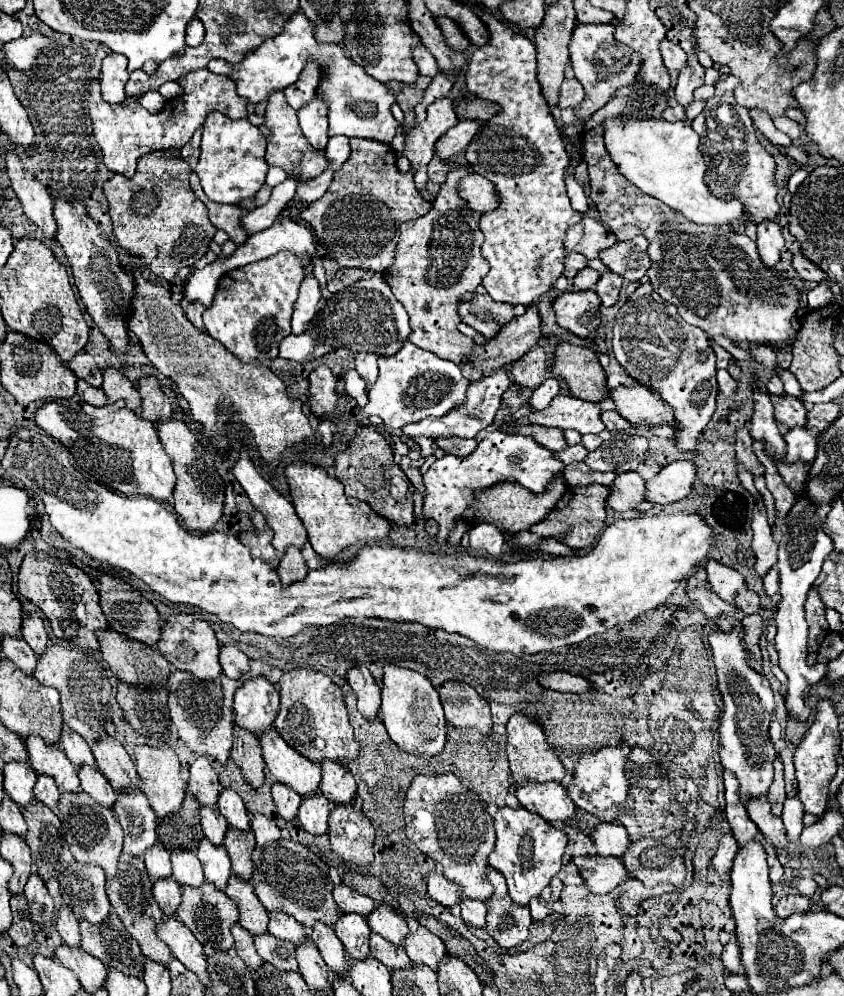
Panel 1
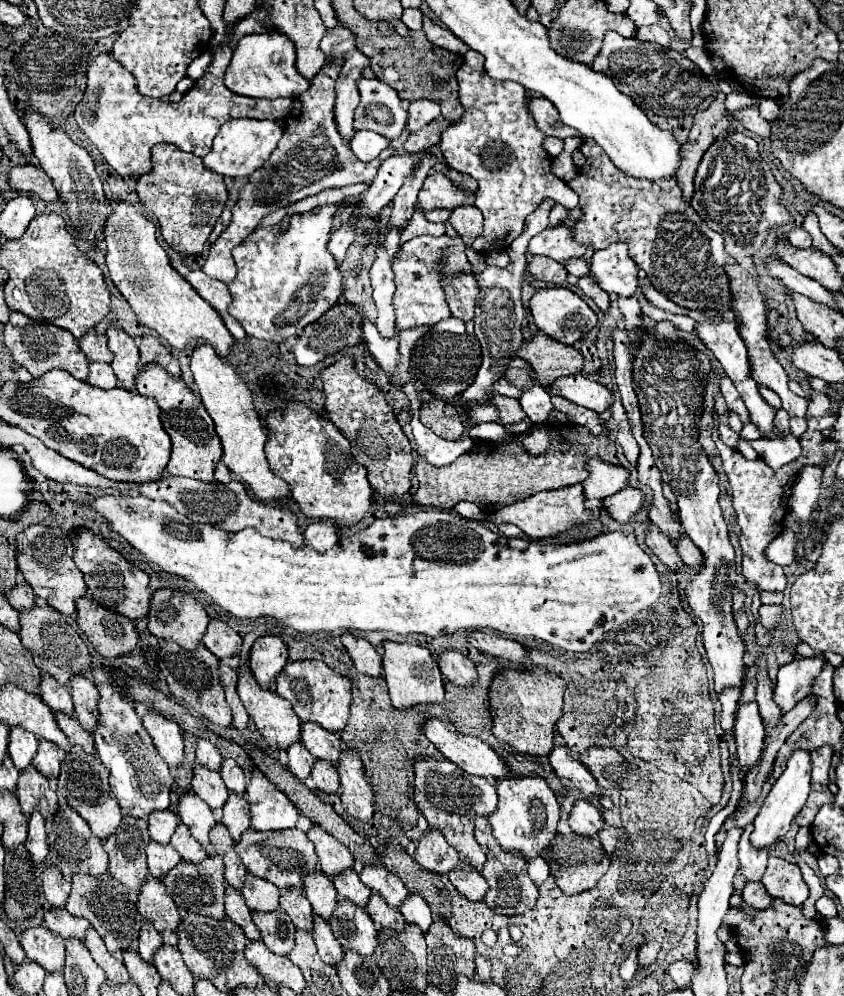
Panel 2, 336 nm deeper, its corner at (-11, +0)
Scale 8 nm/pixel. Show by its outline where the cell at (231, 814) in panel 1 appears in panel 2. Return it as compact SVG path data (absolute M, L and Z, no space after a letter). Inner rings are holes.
M224 760L222 762L222 780L226 784L226 788L238 796L244 796L246 792L246 776L244 776L244 770L234 762L234 760Z

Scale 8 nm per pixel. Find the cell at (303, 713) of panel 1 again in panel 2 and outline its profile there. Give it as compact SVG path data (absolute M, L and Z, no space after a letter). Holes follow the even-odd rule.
M320 660L288 662L276 678L276 692L286 698L302 722L316 722L330 732L342 732L350 716L350 678L336 674Z

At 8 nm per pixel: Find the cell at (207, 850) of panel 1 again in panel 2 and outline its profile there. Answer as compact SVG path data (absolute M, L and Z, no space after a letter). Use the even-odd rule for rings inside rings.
M186 794L180 798L178 816L190 828L190 832L202 844L202 848L208 852L210 828L214 828L214 824L216 824L216 818L214 818L214 812L210 810L210 806L206 802L202 802L198 796Z

